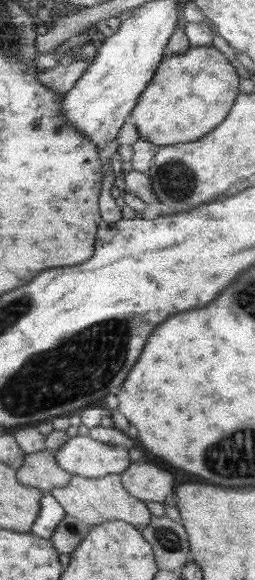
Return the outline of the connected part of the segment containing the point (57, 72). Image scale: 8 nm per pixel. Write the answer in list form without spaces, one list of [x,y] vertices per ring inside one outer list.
[[[76,58],[72,63],[48,67],[38,74],[39,82],[63,94],[75,88],[76,82],[87,72],[91,63]]]

